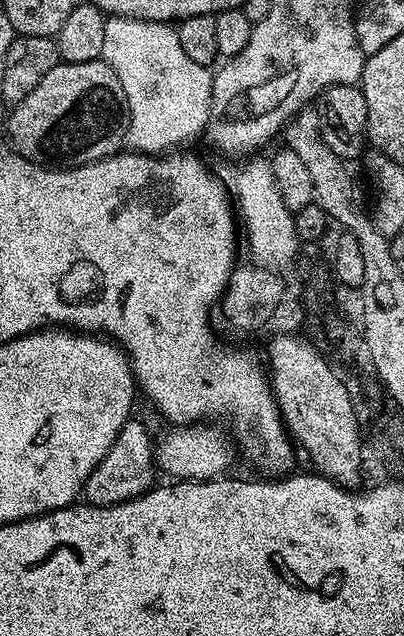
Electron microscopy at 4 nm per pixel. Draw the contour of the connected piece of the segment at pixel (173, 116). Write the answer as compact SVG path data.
M110 16L104 26L101 59L120 78L120 86L124 86L126 108L130 112L126 144L133 151L166 154L190 146L186 144L207 131L212 119L214 77L207 65L192 62L184 54L173 23Z

